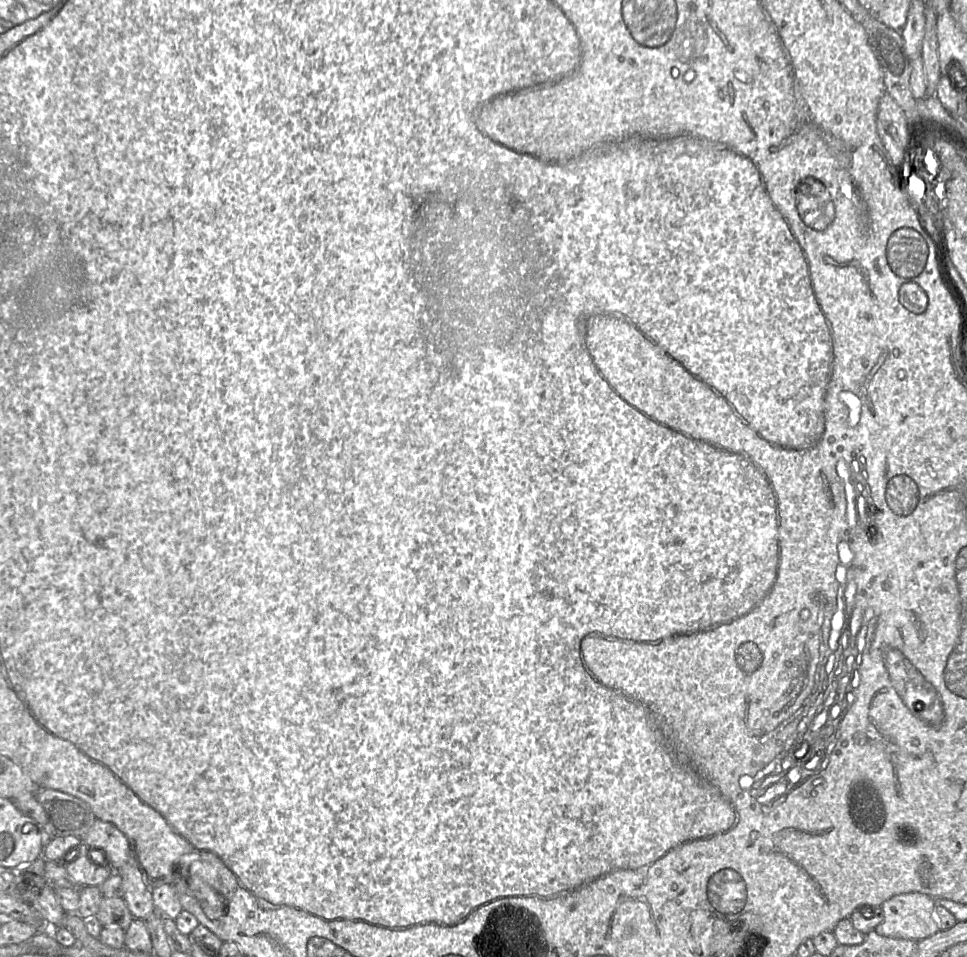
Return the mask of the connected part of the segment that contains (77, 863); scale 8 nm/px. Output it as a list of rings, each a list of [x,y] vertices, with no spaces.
[[[82,842],[74,857],[66,863],[66,870],[78,885],[99,887],[114,873],[108,860],[104,862],[101,856],[99,851],[90,851]]]

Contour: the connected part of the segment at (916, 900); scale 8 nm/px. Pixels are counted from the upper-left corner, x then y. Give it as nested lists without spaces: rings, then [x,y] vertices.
[[[919,892],[899,894],[881,905],[883,921],[875,928],[880,936],[921,941],[940,929],[935,916],[936,900]]]

